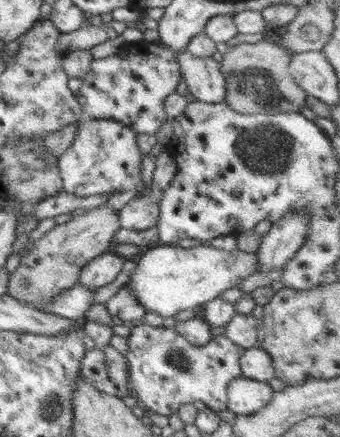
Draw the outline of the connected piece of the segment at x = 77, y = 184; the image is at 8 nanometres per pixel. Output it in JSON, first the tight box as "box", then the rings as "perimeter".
{"box":[58,117,146,197],"perimeter":[[[84,117],[77,124],[76,138],[58,158],[63,192],[80,197],[94,196],[112,191],[144,193],[146,185],[141,179],[143,156],[136,144],[137,132],[115,120]]]}

